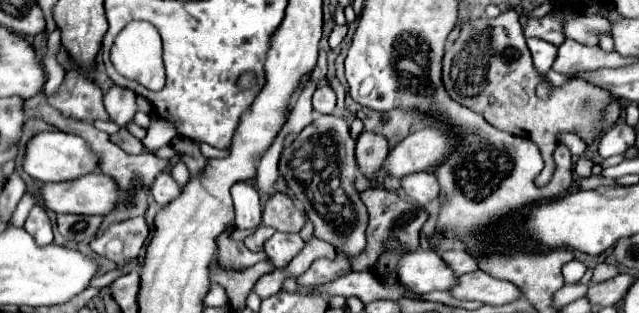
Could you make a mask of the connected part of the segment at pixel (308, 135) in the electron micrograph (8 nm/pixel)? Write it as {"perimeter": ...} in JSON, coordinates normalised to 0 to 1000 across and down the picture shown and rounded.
{"perimeter":[[[498,371],[482,396],[463,447],[441,479],[435,537],[451,594],[451,613],[473,645],[482,696],[491,716],[495,760],[516,773],[526,799],[526,824],[498,824],[488,850],[465,885],[469,914],[499,911],[499,895],[526,895],[532,875],[551,869],[548,824],[560,818],[573,792],[573,722],[576,677],[554,601],[557,511],[554,511],[554,447],[548,441],[548,409],[532,371]]]}

